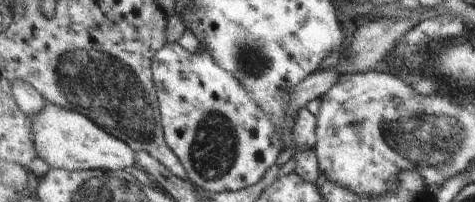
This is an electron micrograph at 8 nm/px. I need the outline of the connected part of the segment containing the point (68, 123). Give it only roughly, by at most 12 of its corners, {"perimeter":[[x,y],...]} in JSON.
{"perimeter":[[74,109],[30,115],[51,168],[124,171],[133,146]]}

